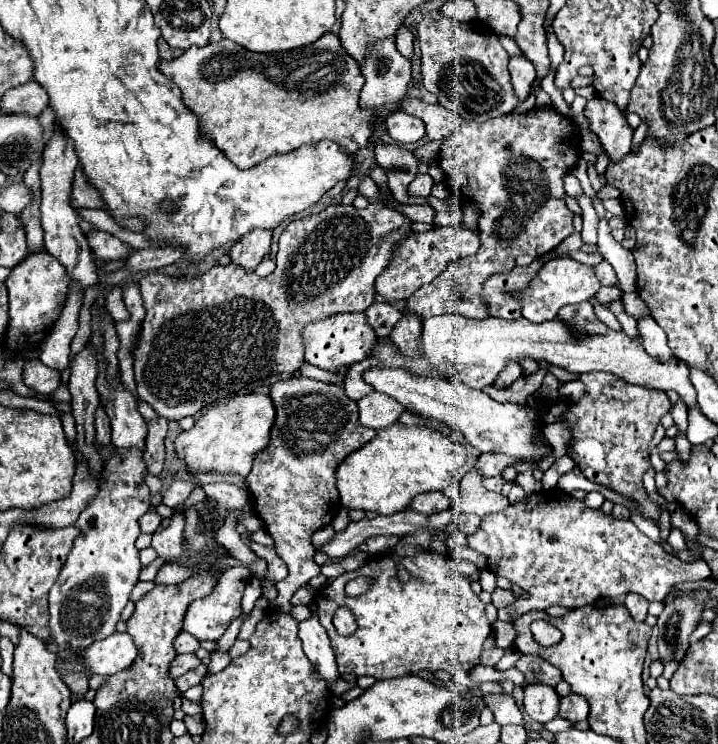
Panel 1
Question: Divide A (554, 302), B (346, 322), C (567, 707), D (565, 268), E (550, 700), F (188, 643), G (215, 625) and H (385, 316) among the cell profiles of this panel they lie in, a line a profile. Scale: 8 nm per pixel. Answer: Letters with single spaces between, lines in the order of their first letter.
A D
B
C
E
F
G
H

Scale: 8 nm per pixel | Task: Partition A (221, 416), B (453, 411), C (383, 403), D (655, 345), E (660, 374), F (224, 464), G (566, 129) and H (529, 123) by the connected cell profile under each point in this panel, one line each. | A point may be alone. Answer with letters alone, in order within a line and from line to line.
A F
B
C
D
E
G H

